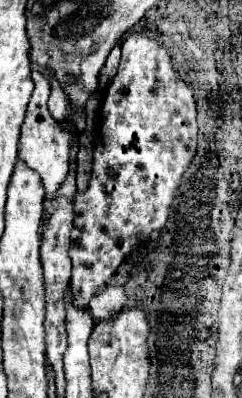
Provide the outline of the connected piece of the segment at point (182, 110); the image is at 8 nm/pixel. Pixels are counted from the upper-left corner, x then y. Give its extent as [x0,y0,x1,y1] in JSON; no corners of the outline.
[71,33,197,311]

